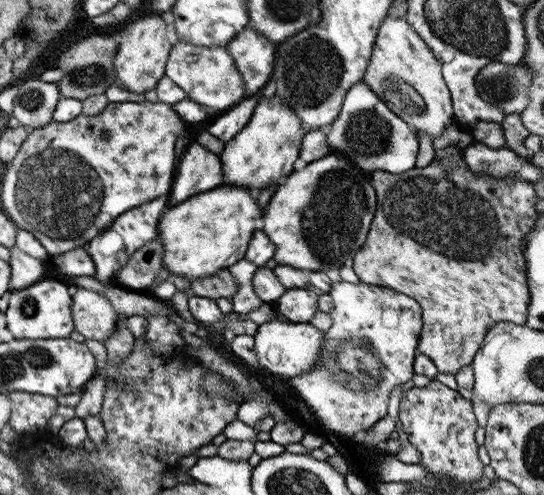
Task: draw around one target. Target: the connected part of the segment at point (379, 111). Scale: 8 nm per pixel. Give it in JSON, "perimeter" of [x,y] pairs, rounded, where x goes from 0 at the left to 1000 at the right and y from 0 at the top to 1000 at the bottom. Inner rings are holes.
{"perimeter":[[[667,164],[636,188],[631,220],[601,265],[601,287],[610,307],[631,315],[656,339],[684,347],[743,349],[763,337],[768,315],[765,263],[724,232]]]}

